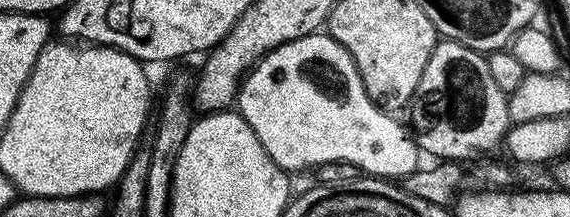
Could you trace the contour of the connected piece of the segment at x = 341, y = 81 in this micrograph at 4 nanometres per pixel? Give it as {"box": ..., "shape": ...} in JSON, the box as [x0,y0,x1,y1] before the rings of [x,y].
{"box":[237,32,421,180],"shape":[[[316,32],[314,34],[306,34],[297,40],[289,40],[285,44],[281,44],[275,50],[270,52],[255,63],[254,67],[247,71],[239,88],[237,95],[237,110],[243,115],[243,119],[249,124],[249,128],[253,128],[253,132],[257,136],[257,140],[261,140],[261,144],[265,148],[265,152],[269,152],[269,156],[275,161],[275,164],[282,170],[288,172],[294,171],[310,171],[312,168],[318,168],[325,164],[334,164],[334,162],[348,162],[358,168],[364,175],[382,178],[384,180],[402,180],[405,175],[414,170],[420,169],[421,151],[415,145],[415,139],[409,133],[408,127],[398,122],[398,117],[392,116],[388,111],[381,109],[373,99],[367,94],[367,90],[363,87],[361,76],[357,72],[357,68],[353,64],[353,60],[349,56],[349,52],[341,43],[326,32]]]}

